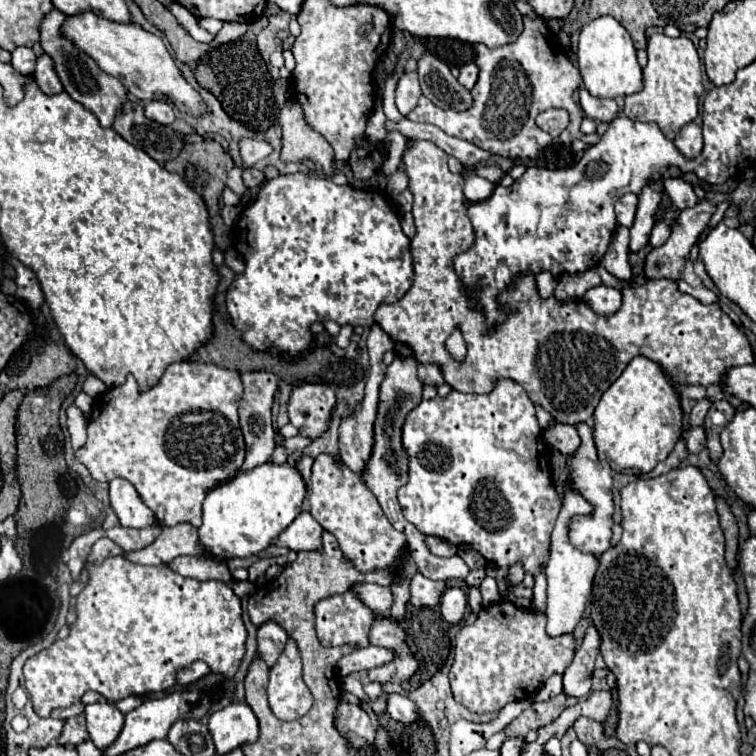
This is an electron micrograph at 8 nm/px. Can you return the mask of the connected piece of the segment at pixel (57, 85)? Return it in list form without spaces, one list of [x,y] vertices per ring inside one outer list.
[[[47,53],[37,57],[37,67],[33,71],[33,77],[35,77],[35,81],[37,81],[37,85],[41,87],[43,93],[53,95],[53,93],[63,91],[63,85],[61,85],[59,77],[57,77],[57,73],[53,69],[53,59]]]

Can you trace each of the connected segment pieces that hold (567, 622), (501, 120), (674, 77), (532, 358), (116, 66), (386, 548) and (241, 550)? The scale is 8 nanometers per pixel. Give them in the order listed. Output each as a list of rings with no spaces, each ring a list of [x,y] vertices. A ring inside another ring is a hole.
[[[567,491],[565,497],[563,497],[563,507],[561,507],[561,513],[559,513],[559,519],[555,523],[555,529],[553,529],[553,535],[551,535],[551,549],[549,549],[549,561],[547,561],[547,567],[545,567],[545,573],[547,573],[547,609],[545,609],[545,615],[547,615],[547,635],[551,637],[557,637],[557,635],[563,635],[563,633],[571,633],[587,603],[589,603],[589,595],[591,595],[591,585],[593,585],[593,575],[597,571],[597,557],[595,555],[585,555],[581,553],[579,549],[575,549],[569,539],[567,539],[567,525],[571,521],[573,515],[579,515],[579,513],[591,513],[593,507],[589,501],[585,501],[579,493],[575,491]]]
[[[523,17],[523,33],[517,41],[489,49],[487,45],[475,45],[475,65],[479,67],[479,81],[471,89],[473,105],[465,111],[439,109],[427,97],[421,97],[417,107],[407,115],[411,121],[433,123],[447,135],[471,141],[477,147],[487,149],[491,155],[507,159],[533,159],[543,147],[553,143],[553,137],[535,125],[535,117],[551,107],[563,107],[569,111],[571,121],[567,129],[555,139],[555,143],[569,145],[573,139],[581,139],[587,145],[599,141],[599,135],[583,135],[579,131],[583,111],[573,101],[573,91],[581,85],[579,69],[563,55],[557,33],[553,33],[545,19]]]
[[[653,33],[647,41],[647,67],[643,69],[643,91],[625,97],[623,113],[635,121],[655,121],[667,139],[675,139],[679,129],[697,119],[699,95],[703,93],[701,63],[695,45],[687,37],[671,39],[665,33]]]
[[[413,139],[413,143],[405,147],[401,159],[409,177],[407,189],[413,193],[413,217],[417,227],[417,233],[411,239],[415,279],[411,289],[405,293],[401,301],[395,301],[393,305],[379,305],[375,321],[395,343],[407,345],[419,363],[441,365],[443,377],[453,389],[461,393],[489,393],[497,379],[513,379],[527,391],[529,399],[535,405],[545,407],[555,421],[577,425],[593,417],[593,411],[605,389],[609,389],[609,385],[623,373],[625,365],[637,355],[655,361],[673,387],[681,385],[707,387],[709,383],[719,383],[729,367],[755,363],[753,349],[747,337],[729,319],[729,315],[723,313],[717,303],[705,305],[699,299],[691,297],[689,293],[681,293],[675,281],[647,281],[645,285],[623,289],[621,309],[605,317],[593,313],[593,309],[583,299],[573,301],[557,301],[555,297],[543,299],[537,291],[533,275],[521,273],[521,277],[515,277],[513,285],[509,285],[505,293],[497,295],[497,303],[503,309],[509,309],[505,321],[487,331],[485,313],[481,313],[481,309],[473,305],[477,293],[465,289],[465,285],[461,285],[461,279],[453,269],[453,257],[457,257],[457,253],[463,253],[465,249],[469,249],[469,245],[473,245],[473,225],[467,217],[463,177],[461,173],[451,173],[447,169],[447,153],[433,145],[431,141]],[[453,329],[461,329],[463,333],[467,345],[465,361],[453,361],[453,357],[449,357],[449,351],[445,349],[445,341],[453,333]]]
[[[85,11],[79,15],[67,15],[61,25],[61,35],[73,41],[73,45],[77,45],[79,51],[95,59],[95,63],[105,73],[117,77],[133,97],[145,103],[153,99],[171,99],[187,115],[201,115],[207,111],[201,103],[199,93],[181,77],[181,71],[177,69],[173,57],[167,53],[165,43],[157,35],[145,31],[141,25],[133,21],[117,23],[93,11]]]
[[[319,455],[311,469],[309,513],[317,523],[337,537],[341,551],[363,573],[373,569],[397,569],[407,549],[407,537],[387,521],[377,497],[349,467],[339,463],[339,455]]]
[[[265,463],[247,473],[241,473],[229,483],[219,485],[207,493],[203,501],[203,523],[197,529],[199,547],[223,561],[257,555],[259,551],[267,549],[285,527],[293,523],[293,519],[301,513],[305,495],[305,481],[301,479],[301,473],[295,465]]]

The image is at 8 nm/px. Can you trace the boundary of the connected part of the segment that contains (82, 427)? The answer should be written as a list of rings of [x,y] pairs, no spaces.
[[[77,405],[67,407],[67,427],[69,427],[73,449],[79,449],[87,439],[87,421]]]

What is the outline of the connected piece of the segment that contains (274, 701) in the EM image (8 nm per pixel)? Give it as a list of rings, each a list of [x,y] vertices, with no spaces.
[[[293,639],[287,641],[277,663],[271,667],[267,693],[271,711],[283,721],[295,721],[303,717],[313,705],[311,691],[301,677],[301,655]]]

